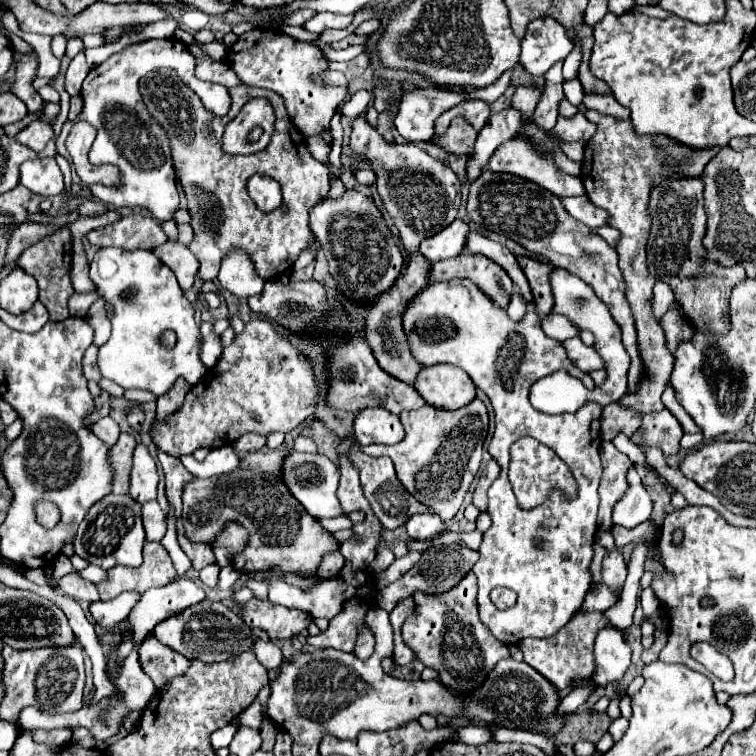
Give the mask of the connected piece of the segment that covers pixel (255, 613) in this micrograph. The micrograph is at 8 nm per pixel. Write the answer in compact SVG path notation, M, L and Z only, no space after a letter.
M252 598L248 604L244 604L244 622L248 626L258 626L266 630L270 640L274 642L280 638L296 636L298 632L308 628L312 620L300 610L292 610Z

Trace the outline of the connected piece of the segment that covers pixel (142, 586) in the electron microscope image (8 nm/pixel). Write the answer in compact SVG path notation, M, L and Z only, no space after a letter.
M152 544L144 546L144 564L140 568L110 568L110 580L98 584L98 592L102 600L116 598L124 590L146 592L152 586L164 586L172 582L176 572L168 572L168 556L152 556Z

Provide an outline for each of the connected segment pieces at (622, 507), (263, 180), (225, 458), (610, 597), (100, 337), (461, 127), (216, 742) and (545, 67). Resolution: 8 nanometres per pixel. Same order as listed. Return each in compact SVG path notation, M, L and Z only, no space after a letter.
M634 468L628 472L628 490L624 494L624 500L614 506L612 510L613 524L626 528L633 528L650 518L652 512L652 500L636 474Z
M255 174L247 181L249 196L258 208L271 212L282 205L282 193L278 182L262 174Z
M222 446L216 450L210 450L208 456L198 462L194 456L182 456L182 464L196 476L196 478L212 478L212 476L222 476L226 472L232 472L238 468L240 458L234 452L232 446Z
M592 584L592 588L590 588L590 592L588 592L588 596L586 596L580 612L582 612L582 610L584 610L584 612L590 612L590 610L606 610L606 608L610 608L614 602L616 602L616 598L614 598L614 594L608 590L606 584Z
M99 298L91 305L87 318L87 322L95 331L93 344L100 347L107 342L112 330L110 320L106 315L104 300Z
M454 118L448 132L442 138L436 138L434 144L448 148L456 154L472 154L474 140L476 140L476 130L464 118Z
M228 724L228 726L224 726L224 728L220 728L220 730L216 730L214 734L212 734L212 746L218 750L218 748L222 748L222 746L228 746L230 742L232 742L232 738L234 738L234 732L238 730L238 726L236 724Z
M532 20L528 24L526 38L522 40L520 64L530 76L542 78L556 62L564 60L572 48L574 44L568 40L564 28L560 28L556 20Z

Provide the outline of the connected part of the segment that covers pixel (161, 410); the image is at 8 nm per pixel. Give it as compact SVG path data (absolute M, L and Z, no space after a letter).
M178 380L178 382L168 390L168 394L160 396L160 398L158 398L158 410L156 410L156 414L160 414L158 418L162 420L164 416L176 412L176 410L182 406L184 396L186 396L188 390L190 390L190 384L188 384L186 380Z

